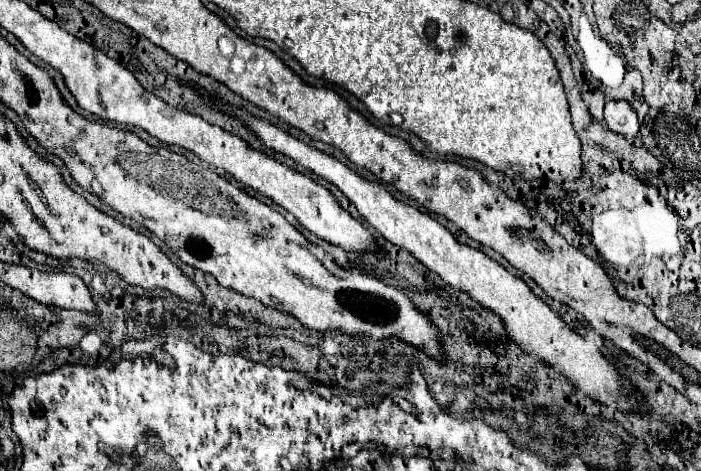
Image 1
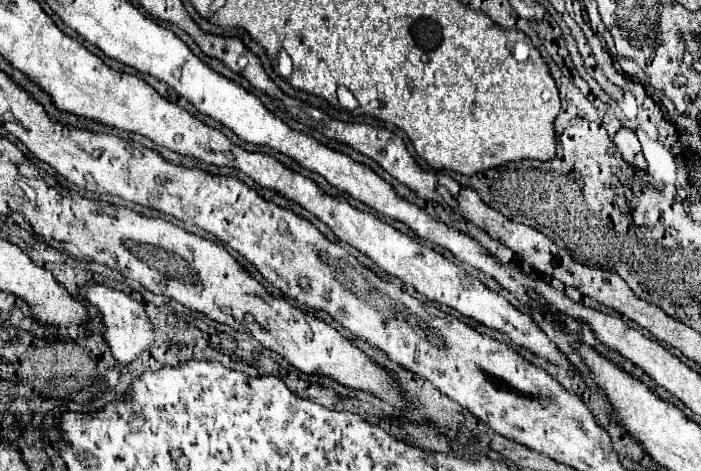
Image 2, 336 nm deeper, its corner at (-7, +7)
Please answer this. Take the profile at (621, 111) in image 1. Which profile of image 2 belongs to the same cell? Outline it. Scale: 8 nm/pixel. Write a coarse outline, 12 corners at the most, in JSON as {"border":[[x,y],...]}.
{"border":[[621,127],[613,141],[629,165],[647,169],[633,129]]}

